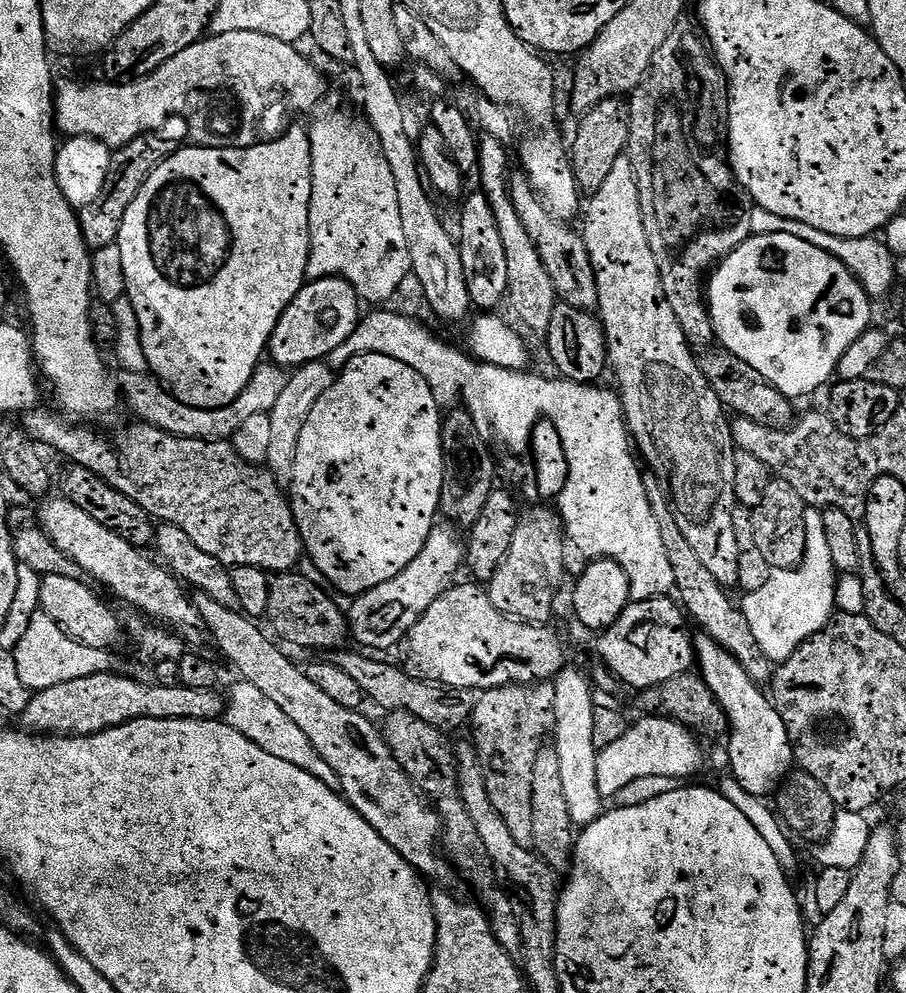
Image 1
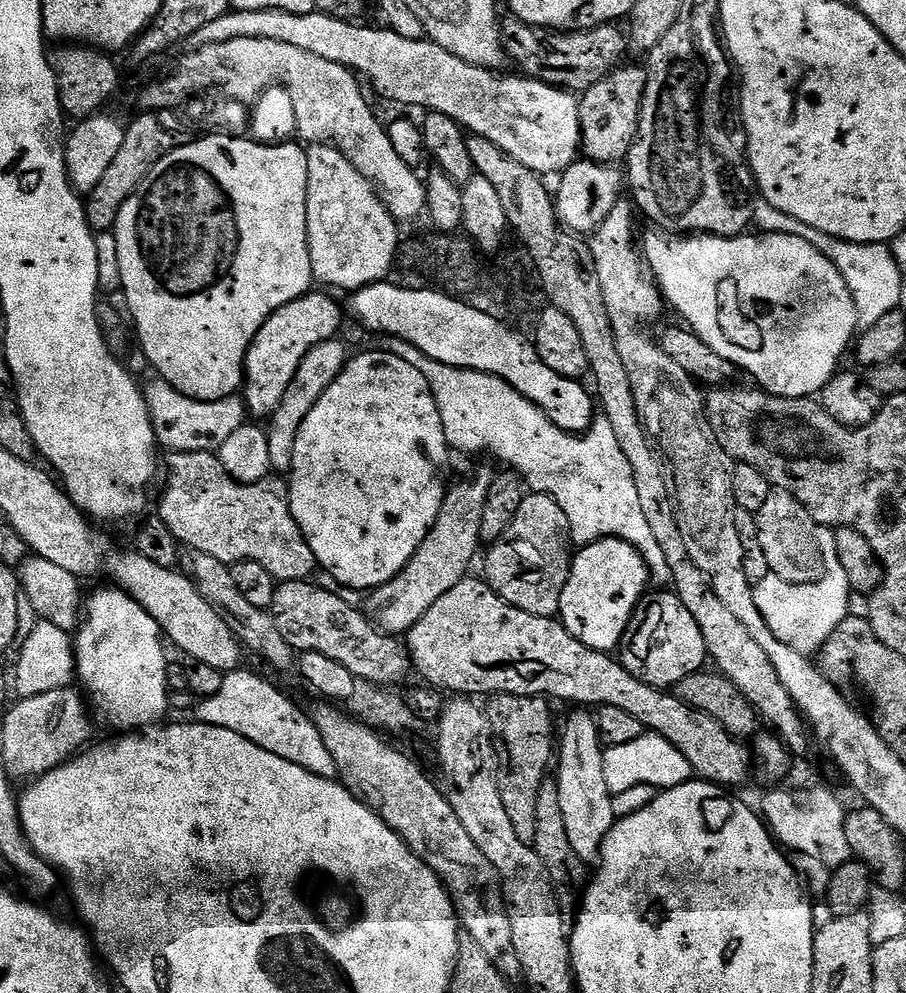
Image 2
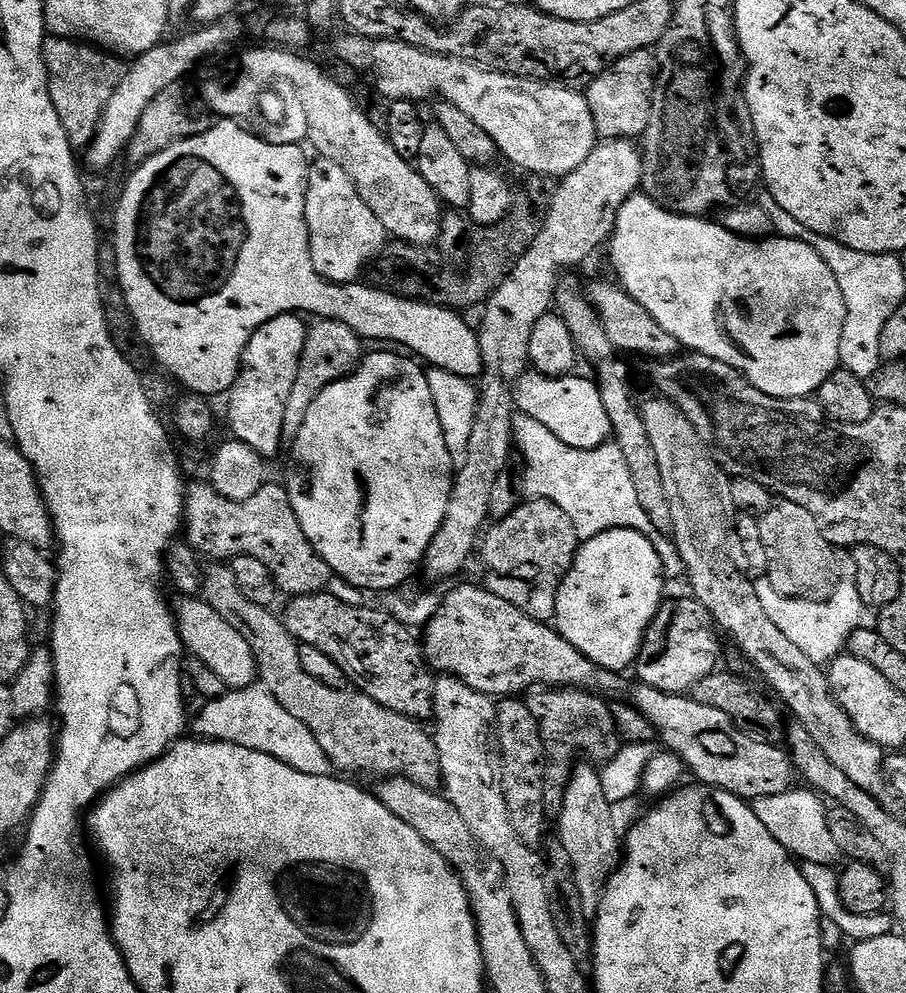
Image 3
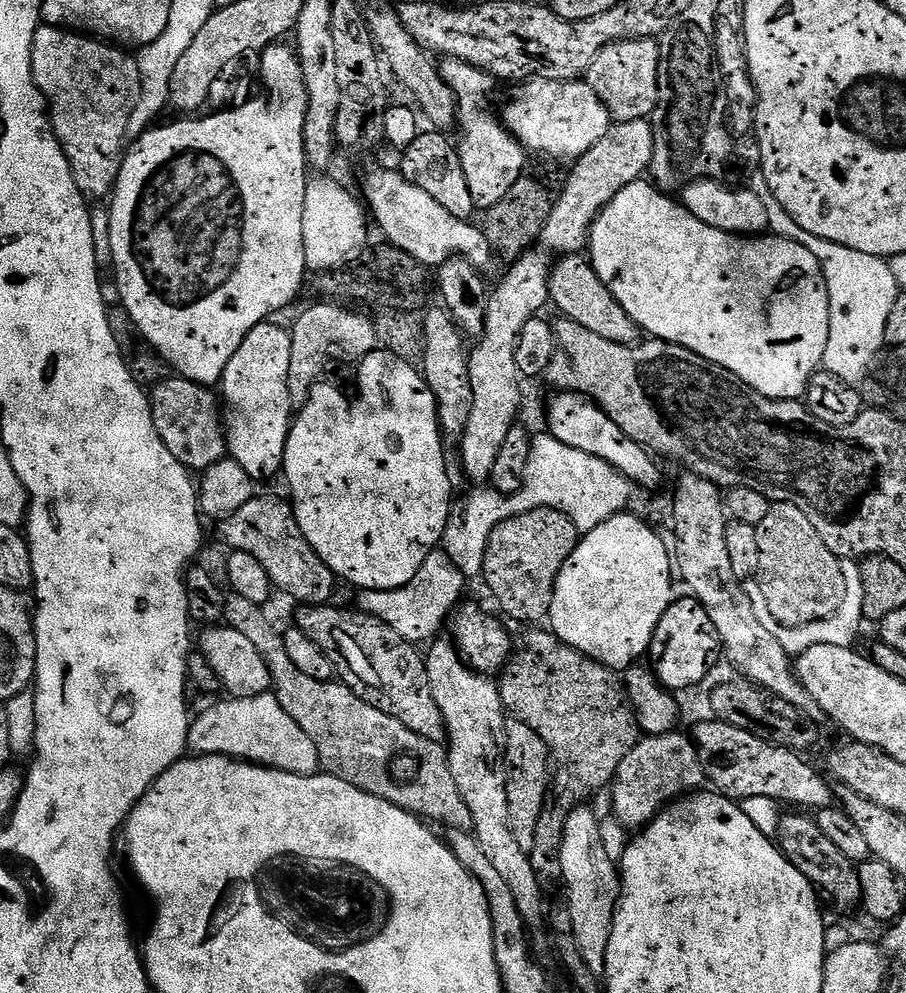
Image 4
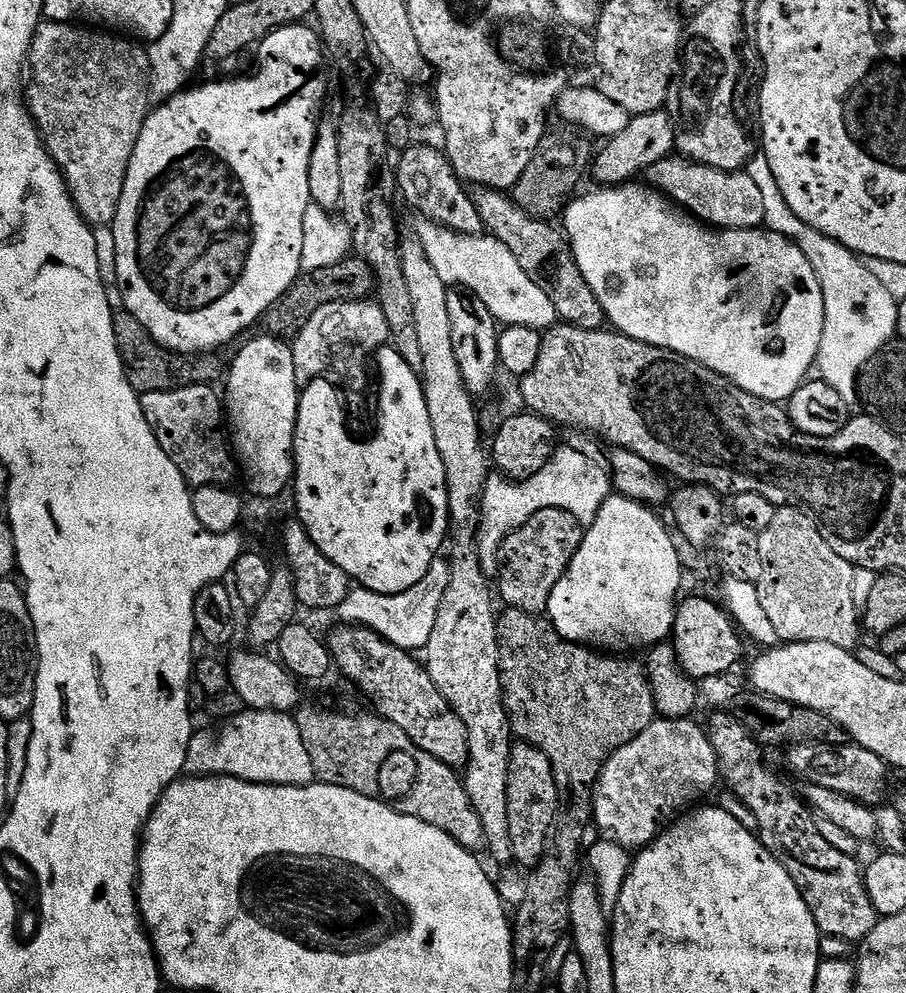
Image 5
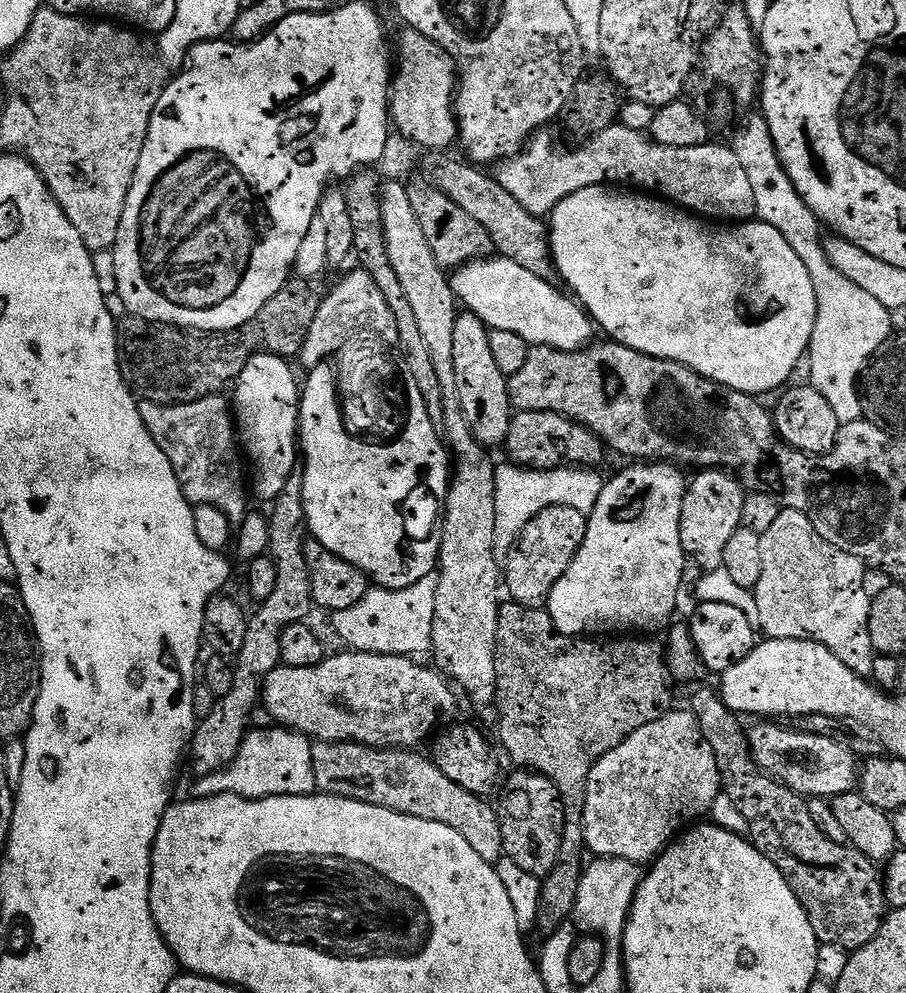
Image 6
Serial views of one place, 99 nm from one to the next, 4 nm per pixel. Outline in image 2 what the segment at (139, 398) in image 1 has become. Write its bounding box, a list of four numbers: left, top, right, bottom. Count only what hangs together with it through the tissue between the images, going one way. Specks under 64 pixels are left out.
[142,378,250,453]

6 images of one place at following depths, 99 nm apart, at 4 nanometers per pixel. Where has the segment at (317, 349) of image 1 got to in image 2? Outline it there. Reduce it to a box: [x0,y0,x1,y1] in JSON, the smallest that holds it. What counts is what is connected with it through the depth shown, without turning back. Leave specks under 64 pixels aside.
[242,291,346,418]

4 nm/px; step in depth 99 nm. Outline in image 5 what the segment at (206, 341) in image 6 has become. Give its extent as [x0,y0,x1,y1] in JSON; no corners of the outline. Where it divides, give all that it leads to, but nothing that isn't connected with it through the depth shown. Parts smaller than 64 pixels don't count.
[113,258,376,394]

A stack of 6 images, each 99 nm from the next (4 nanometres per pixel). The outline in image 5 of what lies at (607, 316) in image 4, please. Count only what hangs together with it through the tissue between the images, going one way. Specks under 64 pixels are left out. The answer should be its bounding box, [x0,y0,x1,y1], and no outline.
[471,188,606,330]

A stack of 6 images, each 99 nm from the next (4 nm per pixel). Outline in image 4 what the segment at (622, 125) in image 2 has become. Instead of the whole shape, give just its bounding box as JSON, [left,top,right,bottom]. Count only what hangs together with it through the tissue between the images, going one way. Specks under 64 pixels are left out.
[587,39,660,123]

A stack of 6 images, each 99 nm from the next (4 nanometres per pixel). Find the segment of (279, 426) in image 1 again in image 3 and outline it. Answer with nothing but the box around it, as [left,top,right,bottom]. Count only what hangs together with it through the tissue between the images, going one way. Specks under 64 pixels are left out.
[282,320,362,441]

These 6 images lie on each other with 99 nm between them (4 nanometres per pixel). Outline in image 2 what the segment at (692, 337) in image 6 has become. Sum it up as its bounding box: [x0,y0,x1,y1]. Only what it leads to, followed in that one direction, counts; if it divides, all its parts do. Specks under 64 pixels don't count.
[642,230,858,398]

